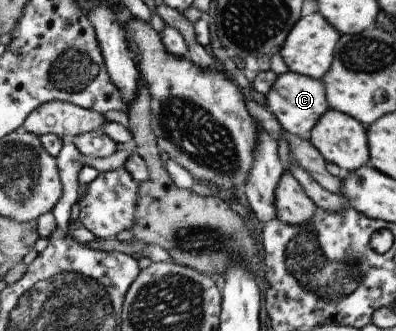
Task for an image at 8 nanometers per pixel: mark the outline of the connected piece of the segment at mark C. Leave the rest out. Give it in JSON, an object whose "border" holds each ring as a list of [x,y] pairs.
{"border":[[[293,71],[284,72],[276,78],[275,84],[266,95],[266,104],[287,132],[307,140],[310,140],[313,129],[330,107],[328,91],[322,80]]]}

